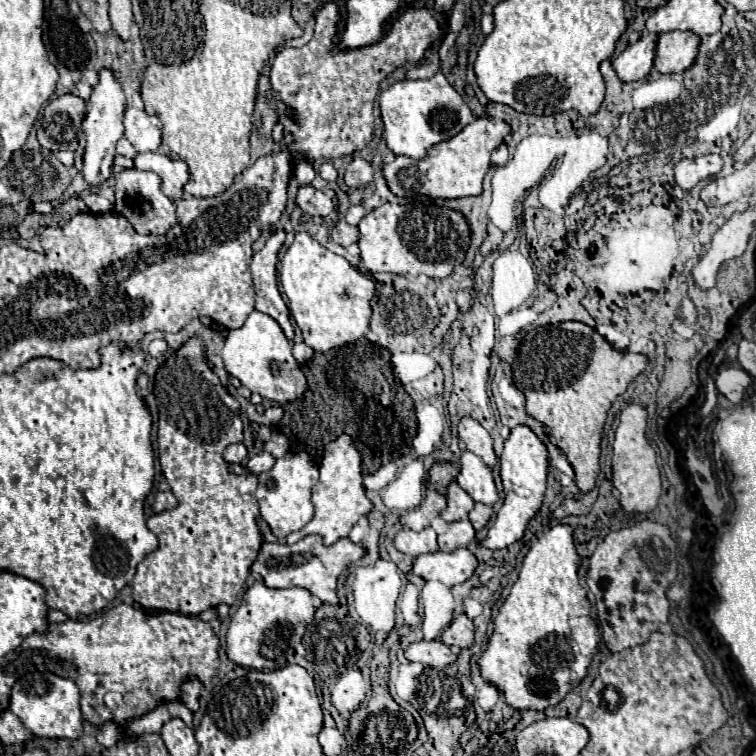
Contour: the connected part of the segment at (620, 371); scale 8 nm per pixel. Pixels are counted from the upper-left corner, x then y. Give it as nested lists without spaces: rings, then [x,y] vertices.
[[[564,321],[560,325],[538,327],[522,339],[518,347],[518,359],[512,365],[514,385],[526,395],[528,415],[544,423],[550,429],[550,435],[556,439],[558,449],[566,453],[576,473],[576,485],[582,491],[592,491],[596,475],[600,473],[600,441],[612,401],[626,391],[628,383],[636,379],[646,369],[646,365],[646,355],[616,351],[594,327],[588,327],[580,321]]]

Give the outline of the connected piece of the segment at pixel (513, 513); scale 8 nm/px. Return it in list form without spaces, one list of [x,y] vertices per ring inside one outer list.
[[[518,425],[510,431],[508,439],[504,441],[504,451],[500,455],[500,477],[504,483],[504,505],[500,507],[494,525],[488,529],[488,537],[484,539],[484,547],[488,549],[504,549],[514,541],[522,539],[526,523],[536,515],[542,505],[544,491],[546,491],[546,473],[548,473],[548,451],[546,445],[536,437],[536,433],[526,427]]]

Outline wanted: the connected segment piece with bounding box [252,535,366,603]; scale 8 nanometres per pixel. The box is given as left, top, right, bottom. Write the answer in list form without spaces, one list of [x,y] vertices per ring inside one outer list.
[[[306,535],[294,545],[284,543],[262,543],[256,561],[252,563],[252,573],[260,575],[268,587],[304,587],[314,597],[322,599],[324,603],[338,603],[336,585],[342,571],[352,561],[362,559],[366,549],[360,543],[352,543],[348,537],[336,541],[334,545],[324,545],[320,535]]]

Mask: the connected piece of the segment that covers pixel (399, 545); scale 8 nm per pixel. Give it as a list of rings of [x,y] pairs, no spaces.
[[[426,527],[422,531],[402,529],[394,539],[394,547],[410,557],[418,557],[424,553],[436,553],[438,551],[436,533],[432,527]]]

